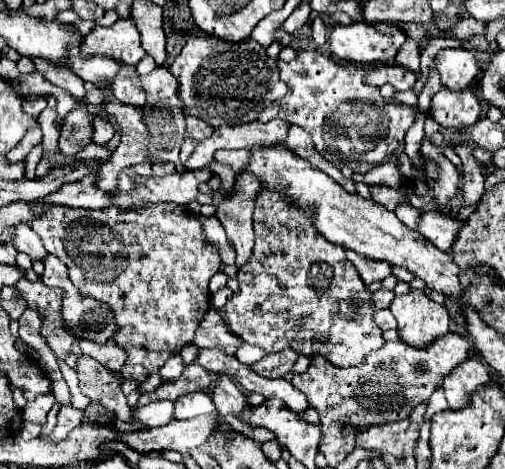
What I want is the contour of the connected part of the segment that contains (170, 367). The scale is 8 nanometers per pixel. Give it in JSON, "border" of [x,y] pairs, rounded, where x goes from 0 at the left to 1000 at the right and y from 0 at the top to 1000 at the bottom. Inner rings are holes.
{"border":[[[345,755],[345,759],[317,785],[313,797],[317,797],[321,810],[345,810],[345,806],[360,802],[360,789],[364,789],[360,763],[356,763],[356,755]]]}

